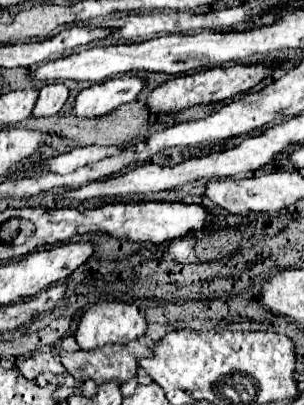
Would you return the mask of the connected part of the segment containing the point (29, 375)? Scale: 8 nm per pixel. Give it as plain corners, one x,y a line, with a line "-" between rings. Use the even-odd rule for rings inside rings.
34,353
34,355
30,355
28,359
18,361
16,367
18,367
18,371
20,371
26,379
36,379
36,375
42,373
42,371
52,371
52,373
56,373
56,375
66,373
66,369
62,367
62,363
60,363
54,355
50,355
50,353

